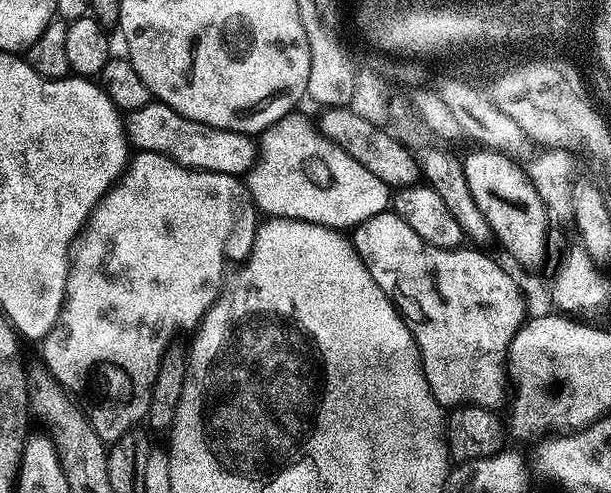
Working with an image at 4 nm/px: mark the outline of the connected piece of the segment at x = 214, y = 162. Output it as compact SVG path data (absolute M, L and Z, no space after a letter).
M158 101L146 103L141 109L130 112L125 123L132 148L167 155L186 167L198 171L212 171L226 175L246 176L257 160L257 143L252 136L229 129L217 129L201 121L181 117L177 109Z

